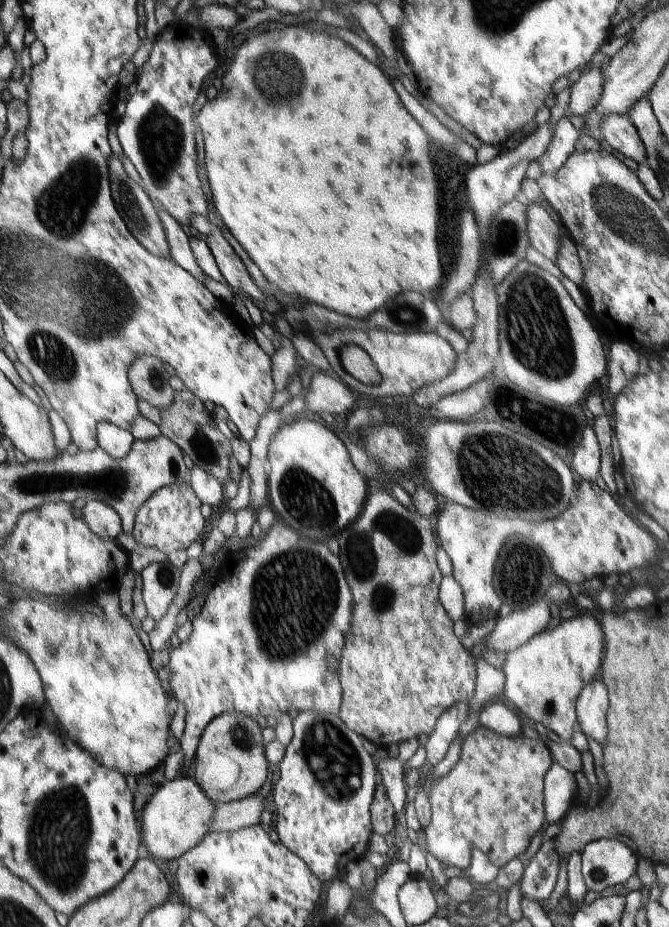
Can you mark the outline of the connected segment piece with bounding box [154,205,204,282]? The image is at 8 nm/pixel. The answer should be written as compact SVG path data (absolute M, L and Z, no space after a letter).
M159 205L154 206L157 208L158 216L162 221L172 260L174 260L178 266L184 268L193 278L203 282L204 272L202 272L202 270L198 268L198 264L196 264L196 260L194 260L192 250L189 246L189 238L184 233L179 222L176 222L163 207Z

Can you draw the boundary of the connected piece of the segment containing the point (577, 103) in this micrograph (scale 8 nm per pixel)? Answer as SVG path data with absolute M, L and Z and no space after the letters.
M585 68L582 70L581 78L574 82L570 92L570 112L575 116L586 116L594 106L598 104L604 88L604 74L602 68Z

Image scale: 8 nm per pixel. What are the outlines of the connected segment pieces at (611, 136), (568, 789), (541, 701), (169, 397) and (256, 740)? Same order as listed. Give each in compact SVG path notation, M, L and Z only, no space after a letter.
M608 114L600 122L600 136L615 153L623 154L638 164L647 164L646 150L628 116Z
M552 763L548 772L544 775L543 780L543 811L545 816L545 824L550 825L565 815L565 810L571 806L572 802L578 796L576 774L567 771L556 763Z
M580 613L579 616L564 619L554 629L538 633L516 650L505 653L502 672L505 674L503 694L511 706L524 712L534 722L558 734L563 741L570 742L574 724L577 721L576 703L584 685L600 676L601 662L605 648L605 636L600 622L592 615Z
M138 355L127 370L127 379L140 401L164 410L173 403L173 388L166 364L154 355Z
M240 711L225 712L208 722L200 735L193 763L194 776L192 778L215 805L239 801L251 794L257 794L268 778L268 767L270 765L265 755L262 729L255 719L242 714Z

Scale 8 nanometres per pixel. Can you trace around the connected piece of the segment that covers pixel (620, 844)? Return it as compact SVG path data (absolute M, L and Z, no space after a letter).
M598 839L581 852L581 873L590 895L624 884L637 869L635 852L623 840Z

